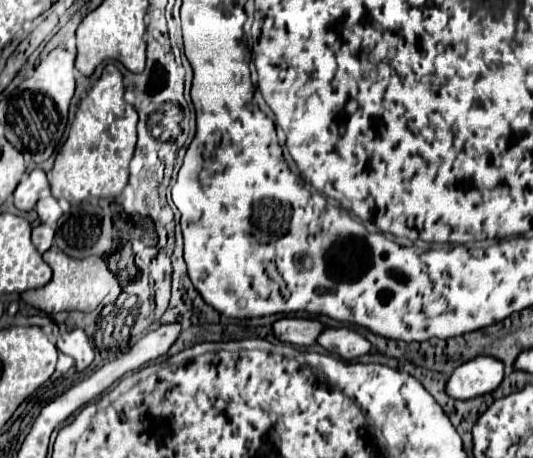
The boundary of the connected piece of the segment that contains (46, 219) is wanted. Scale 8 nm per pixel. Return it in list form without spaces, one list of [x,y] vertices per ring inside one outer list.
[[[52,196],[40,198],[36,204],[36,212],[38,212],[40,222],[44,222],[44,224],[54,224],[62,216],[62,208],[58,206],[56,198],[52,198]]]

